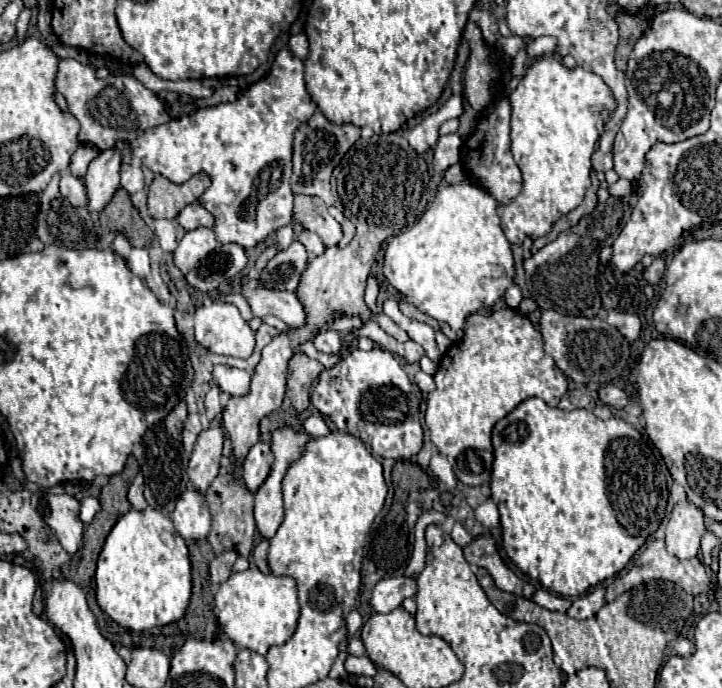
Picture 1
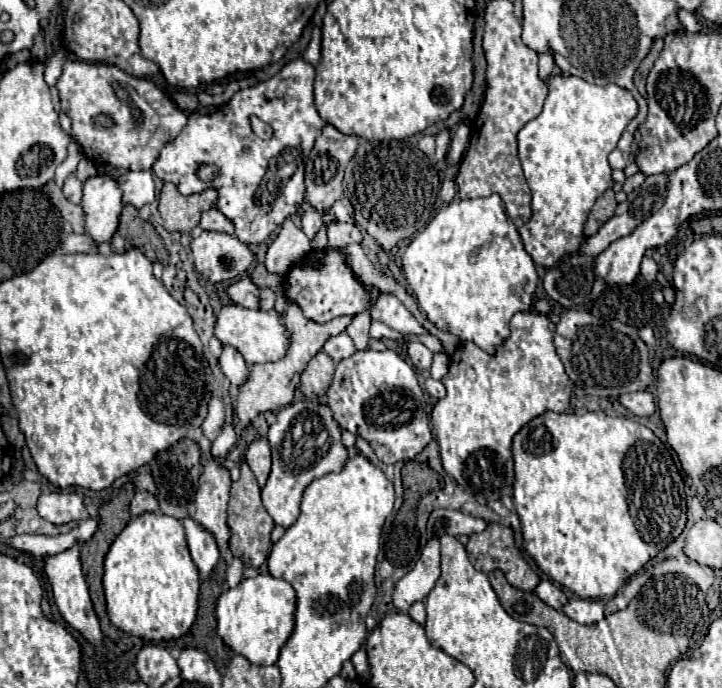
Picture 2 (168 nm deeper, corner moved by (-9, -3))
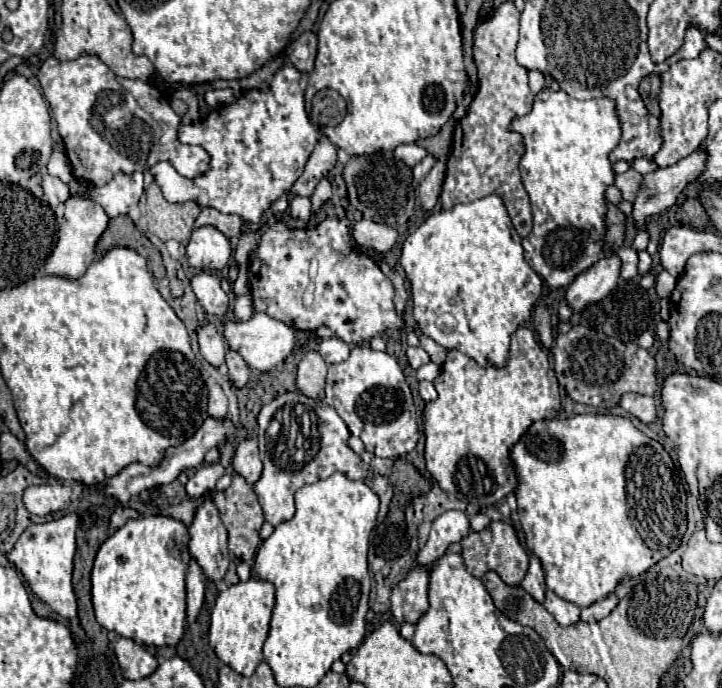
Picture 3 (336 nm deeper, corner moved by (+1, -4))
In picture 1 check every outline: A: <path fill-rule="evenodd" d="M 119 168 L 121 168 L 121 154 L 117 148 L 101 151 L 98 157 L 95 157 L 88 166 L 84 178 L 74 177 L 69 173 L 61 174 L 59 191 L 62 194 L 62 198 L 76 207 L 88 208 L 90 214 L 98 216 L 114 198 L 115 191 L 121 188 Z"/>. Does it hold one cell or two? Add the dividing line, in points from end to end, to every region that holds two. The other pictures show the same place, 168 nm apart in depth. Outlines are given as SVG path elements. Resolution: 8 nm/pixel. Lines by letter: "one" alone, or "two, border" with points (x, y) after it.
A: two, border (83, 178), (85, 193), (87, 207)

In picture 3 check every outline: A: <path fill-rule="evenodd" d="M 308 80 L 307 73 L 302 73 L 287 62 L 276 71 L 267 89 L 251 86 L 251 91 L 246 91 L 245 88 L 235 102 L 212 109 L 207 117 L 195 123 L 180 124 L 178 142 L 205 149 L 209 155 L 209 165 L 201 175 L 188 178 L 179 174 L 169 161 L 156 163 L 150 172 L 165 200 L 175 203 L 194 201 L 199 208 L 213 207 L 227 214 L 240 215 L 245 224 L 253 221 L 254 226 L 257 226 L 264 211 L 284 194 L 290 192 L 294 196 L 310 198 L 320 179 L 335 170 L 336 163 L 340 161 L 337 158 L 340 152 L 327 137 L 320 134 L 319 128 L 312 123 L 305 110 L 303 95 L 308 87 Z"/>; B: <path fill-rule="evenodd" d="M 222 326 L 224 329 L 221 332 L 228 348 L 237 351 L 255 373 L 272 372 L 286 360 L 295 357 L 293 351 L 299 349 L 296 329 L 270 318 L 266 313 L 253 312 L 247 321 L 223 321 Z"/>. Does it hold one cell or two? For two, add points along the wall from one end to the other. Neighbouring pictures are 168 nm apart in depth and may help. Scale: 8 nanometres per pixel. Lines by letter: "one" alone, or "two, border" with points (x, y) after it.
A: two, border (321, 135), (308, 156), (301, 174), (290, 186), (290, 191)
B: one

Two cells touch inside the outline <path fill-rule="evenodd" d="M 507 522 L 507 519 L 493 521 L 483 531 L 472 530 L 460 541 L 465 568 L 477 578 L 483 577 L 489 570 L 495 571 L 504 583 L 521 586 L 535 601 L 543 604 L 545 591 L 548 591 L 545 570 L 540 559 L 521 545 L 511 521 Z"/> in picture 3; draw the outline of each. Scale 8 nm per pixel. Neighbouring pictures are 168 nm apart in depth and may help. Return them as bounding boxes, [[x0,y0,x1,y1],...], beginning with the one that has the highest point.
[[460,519,530,586],[520,553,548,604]]

